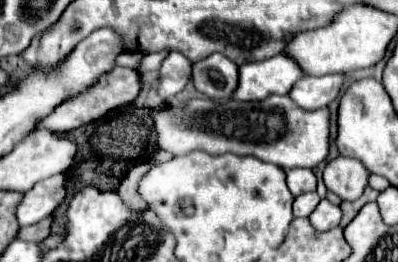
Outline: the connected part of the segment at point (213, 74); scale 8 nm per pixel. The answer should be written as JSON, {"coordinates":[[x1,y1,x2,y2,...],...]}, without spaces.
{"coordinates":[[210,54,192,64,192,82,210,100,226,100,238,84,238,66,224,54]]}

